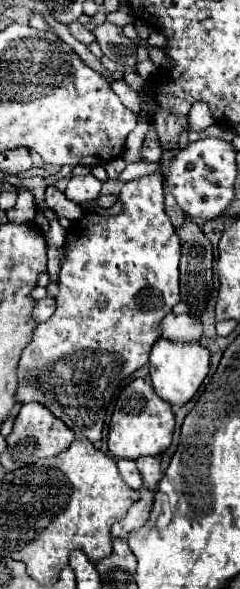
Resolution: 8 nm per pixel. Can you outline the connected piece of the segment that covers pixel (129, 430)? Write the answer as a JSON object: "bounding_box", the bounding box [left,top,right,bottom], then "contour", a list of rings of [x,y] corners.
{"bounding_box":[108,379,174,459],"contour":[[[134,379],[130,385],[124,387],[116,401],[116,409],[110,421],[110,433],[108,433],[108,453],[116,459],[132,459],[144,455],[162,455],[170,443],[174,433],[174,415],[166,401],[162,401],[152,385],[148,385],[144,379]]]}

